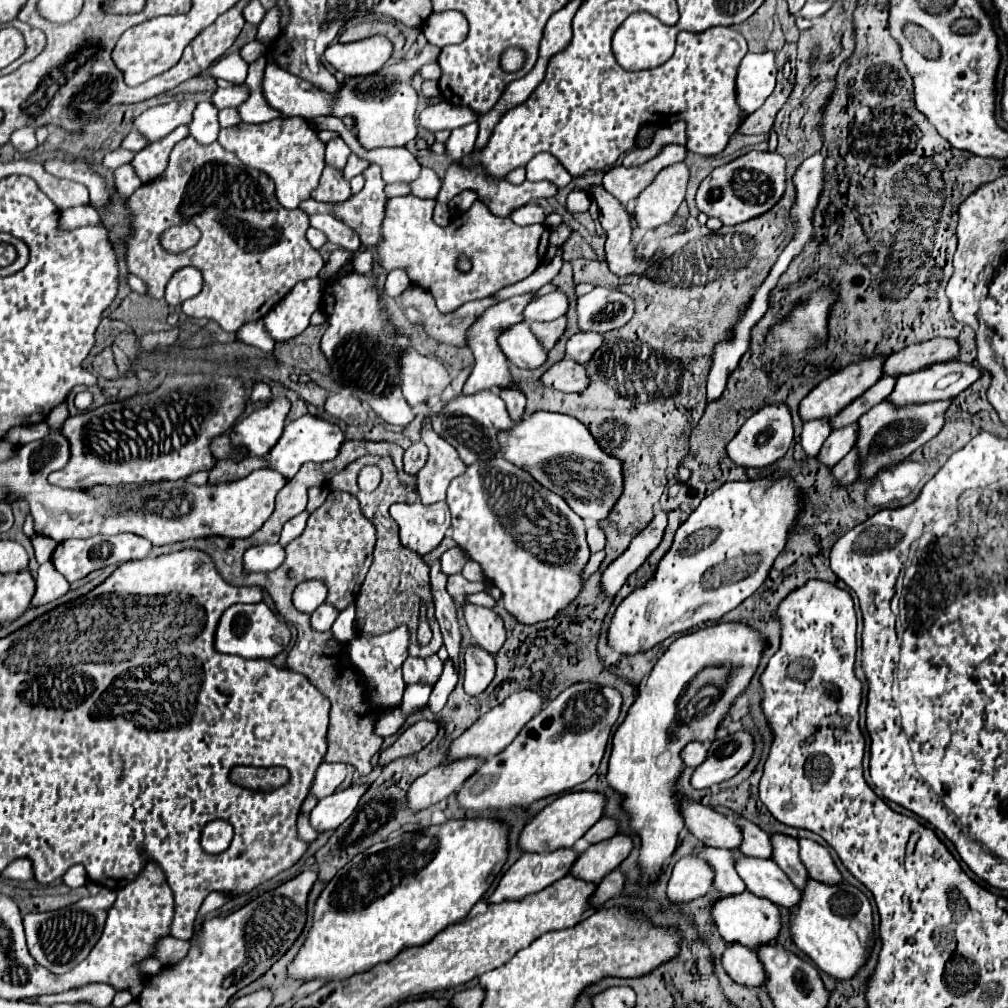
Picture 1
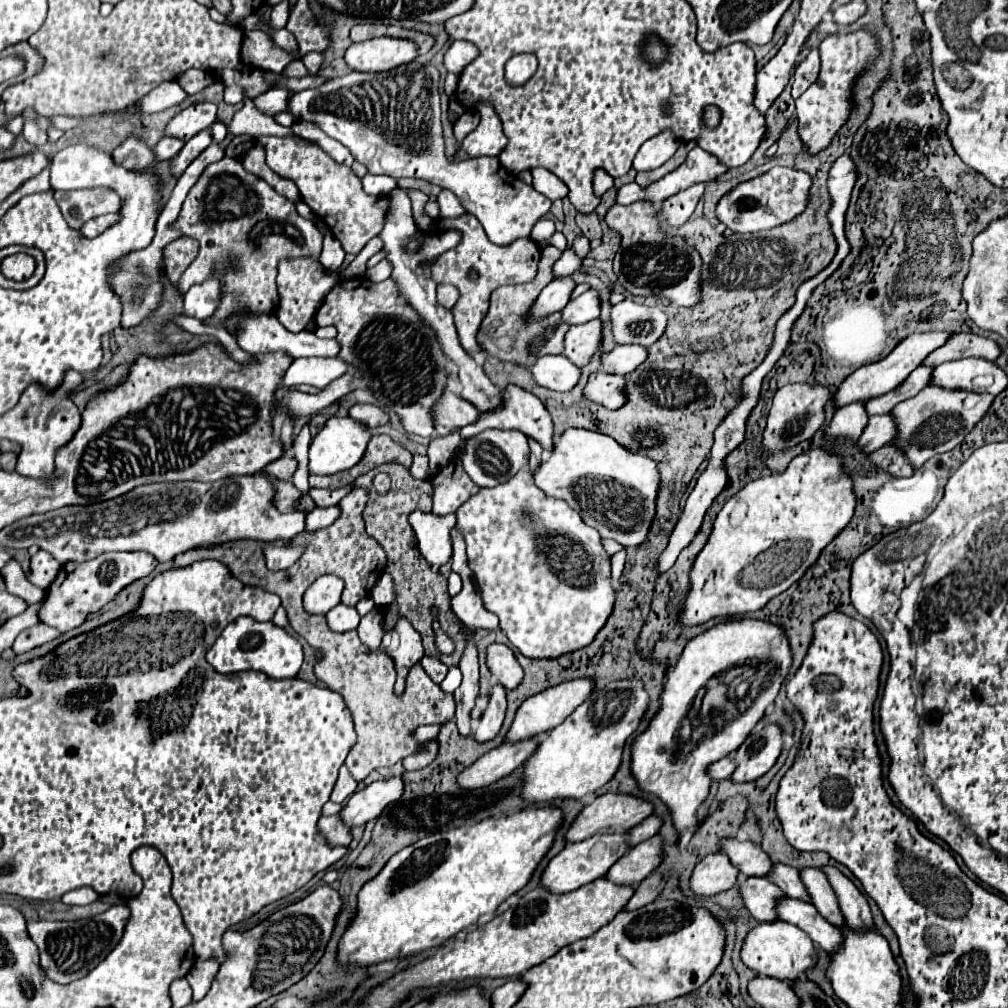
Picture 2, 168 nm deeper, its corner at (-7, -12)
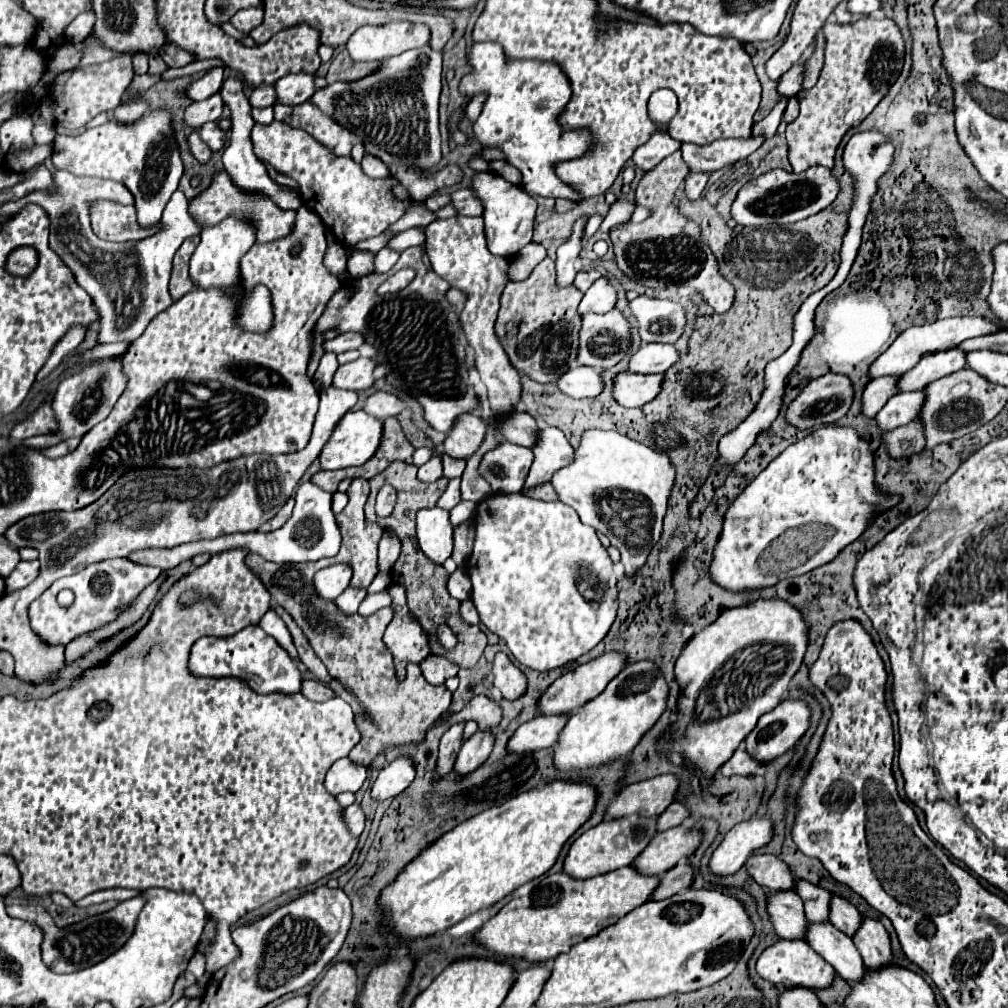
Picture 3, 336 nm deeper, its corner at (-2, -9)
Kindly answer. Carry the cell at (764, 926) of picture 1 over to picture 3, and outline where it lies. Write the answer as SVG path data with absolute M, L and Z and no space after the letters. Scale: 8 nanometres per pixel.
M778 939L774 945L766 947L762 951L762 955L756 961L756 973L762 979L768 979L774 985L780 987L830 987L832 977L834 977L834 969L832 965L828 965L806 941L798 939L798 941L788 941L788 939Z

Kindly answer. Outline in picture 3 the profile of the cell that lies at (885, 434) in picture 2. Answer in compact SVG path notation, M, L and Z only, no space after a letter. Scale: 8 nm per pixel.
M924 391L914 393L898 393L888 399L884 409L876 413L876 425L882 433L888 433L896 427L908 425L916 419L916 413L920 413L920 401L924 399Z

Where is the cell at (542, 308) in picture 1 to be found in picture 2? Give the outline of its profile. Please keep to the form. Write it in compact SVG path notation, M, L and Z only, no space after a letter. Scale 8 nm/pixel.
M587 290L579 298L569 300L563 308L563 320L569 324L585 324L601 314L601 298L597 290Z

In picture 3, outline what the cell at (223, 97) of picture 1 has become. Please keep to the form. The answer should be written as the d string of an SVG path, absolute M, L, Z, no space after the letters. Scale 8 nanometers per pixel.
M288 75L276 81L276 103L300 105L314 93L314 75Z

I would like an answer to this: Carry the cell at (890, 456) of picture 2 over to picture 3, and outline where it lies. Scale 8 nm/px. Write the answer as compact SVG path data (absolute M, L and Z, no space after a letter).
M912 421L900 429L894 429L892 433L884 433L882 443L892 459L904 459L920 453L924 449L924 433L920 433L920 421Z

